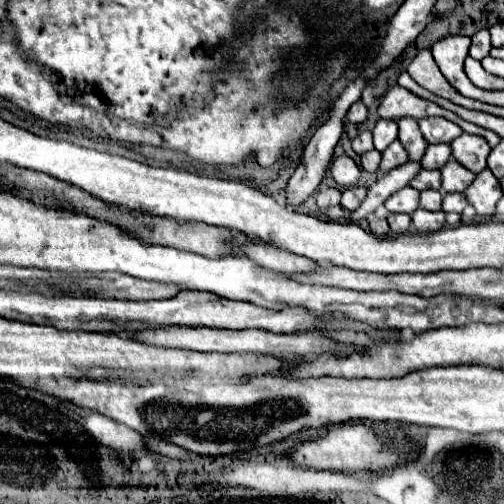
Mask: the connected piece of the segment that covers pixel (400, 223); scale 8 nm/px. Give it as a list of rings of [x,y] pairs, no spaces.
[[[388,215],[388,225],[390,225],[390,233],[394,237],[398,235],[404,235],[410,227],[410,215]]]

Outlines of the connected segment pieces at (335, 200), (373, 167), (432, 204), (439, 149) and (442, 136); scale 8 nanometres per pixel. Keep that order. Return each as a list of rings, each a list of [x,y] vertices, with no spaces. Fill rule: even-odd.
[[[322,187],[322,189],[316,193],[316,201],[318,201],[318,207],[320,207],[320,209],[334,207],[334,205],[340,203],[340,191],[338,191],[338,189],[330,189],[330,187]]]
[[[372,149],[372,151],[368,151],[368,153],[364,153],[364,155],[362,155],[362,167],[364,167],[366,171],[374,173],[374,171],[378,171],[378,165],[380,165],[380,159],[382,159],[380,151]]]
[[[422,191],[420,193],[420,207],[428,209],[428,211],[440,211],[442,193],[440,191]]]
[[[428,145],[420,163],[424,169],[442,169],[450,155],[452,155],[450,145]]]
[[[444,117],[420,119],[418,125],[420,125],[420,131],[428,143],[450,143],[458,135],[462,135],[462,129]]]

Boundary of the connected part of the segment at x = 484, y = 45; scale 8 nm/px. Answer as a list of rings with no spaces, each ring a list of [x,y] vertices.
[[[480,29],[480,31],[472,37],[470,57],[474,57],[474,59],[482,59],[482,57],[488,55],[490,49],[492,49],[492,45],[490,45],[490,33],[488,33],[488,29]]]

